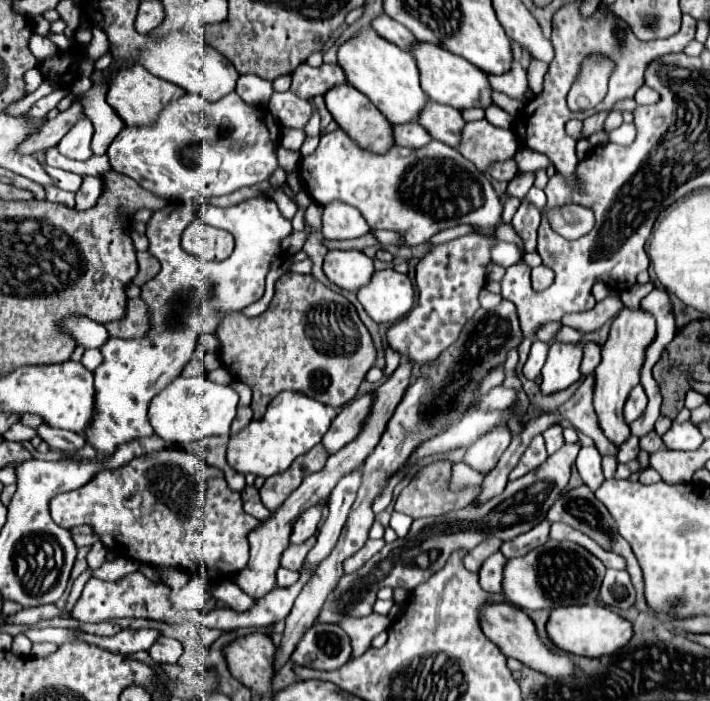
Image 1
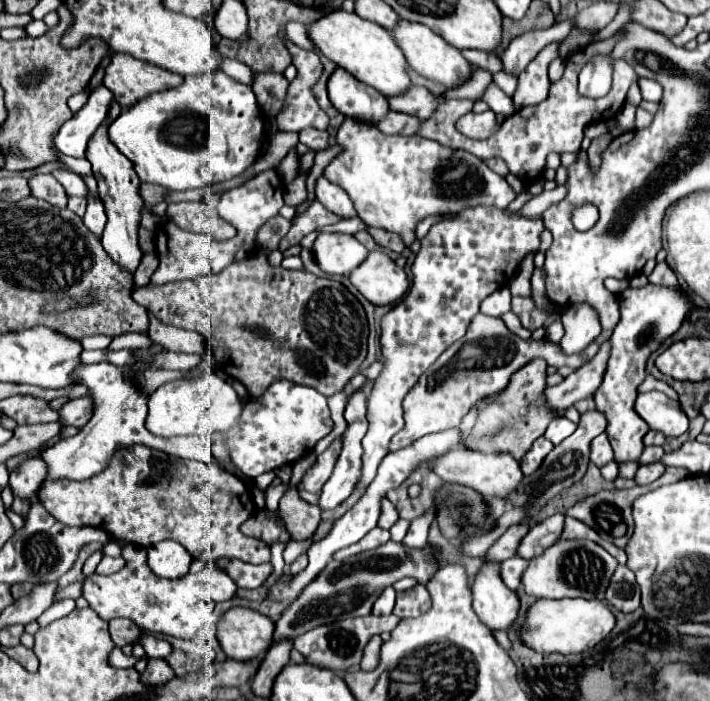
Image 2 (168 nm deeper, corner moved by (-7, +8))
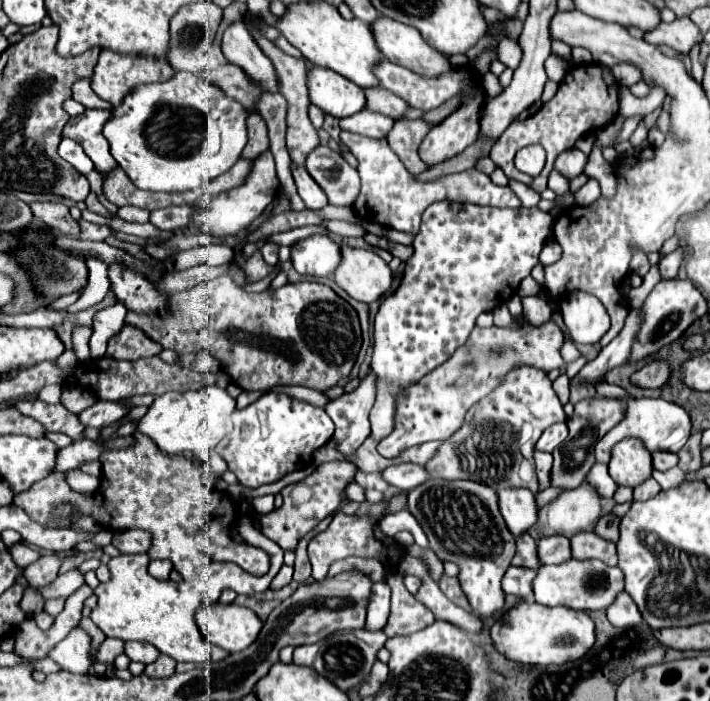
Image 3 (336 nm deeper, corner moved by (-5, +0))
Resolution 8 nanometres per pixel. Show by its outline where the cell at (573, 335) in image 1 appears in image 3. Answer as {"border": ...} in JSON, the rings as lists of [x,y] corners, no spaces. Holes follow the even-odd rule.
{"border":[[[567,339],[565,343],[563,343],[561,347],[561,357],[565,363],[571,363],[571,361],[575,361],[575,359],[579,359],[581,357],[581,353],[575,349],[575,345]]]}

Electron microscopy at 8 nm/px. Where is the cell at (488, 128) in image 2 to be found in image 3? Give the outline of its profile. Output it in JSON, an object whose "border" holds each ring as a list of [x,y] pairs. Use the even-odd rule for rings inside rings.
{"border":[[[383,59],[375,67],[373,73],[379,79],[379,87],[389,89],[391,93],[405,99],[405,103],[409,107],[415,107],[415,109],[421,109],[421,111],[429,111],[433,107],[443,105],[451,97],[461,95],[459,107],[451,115],[447,115],[437,127],[433,127],[431,135],[427,135],[423,139],[423,143],[419,145],[419,157],[423,159],[423,163],[437,165],[445,159],[451,159],[451,157],[459,155],[461,151],[465,151],[469,145],[475,143],[477,131],[479,131],[479,117],[481,117],[481,109],[483,109],[483,103],[485,103],[485,89],[483,89],[483,83],[481,83],[481,75],[475,69],[463,65],[463,67],[451,67],[449,71],[445,71],[437,77],[425,77],[425,75],[417,75],[417,73],[405,69],[405,67],[399,67],[399,65]]]}

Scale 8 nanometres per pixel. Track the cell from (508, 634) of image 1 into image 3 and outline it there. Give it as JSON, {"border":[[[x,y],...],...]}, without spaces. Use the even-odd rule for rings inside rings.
{"border":[[[427,479],[409,491],[407,509],[419,521],[435,555],[459,567],[459,583],[473,611],[489,617],[503,609],[505,593],[501,579],[515,555],[515,537],[503,521],[495,489],[475,481]]]}

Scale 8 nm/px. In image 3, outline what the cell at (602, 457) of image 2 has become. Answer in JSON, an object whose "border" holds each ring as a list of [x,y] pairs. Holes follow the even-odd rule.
{"border":[[[629,399],[627,401],[627,413],[621,423],[617,423],[597,445],[595,445],[595,457],[599,463],[609,463],[611,449],[619,439],[625,437],[637,437],[643,441],[643,445],[653,453],[653,451],[669,451],[677,453],[689,439],[691,431],[691,417],[689,413],[665,399]]]}

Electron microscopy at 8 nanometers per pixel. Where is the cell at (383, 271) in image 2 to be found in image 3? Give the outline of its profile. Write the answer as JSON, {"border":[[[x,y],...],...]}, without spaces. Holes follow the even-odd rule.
{"border":[[[341,245],[341,263],[333,273],[333,279],[353,299],[373,303],[389,291],[393,273],[377,253]]]}

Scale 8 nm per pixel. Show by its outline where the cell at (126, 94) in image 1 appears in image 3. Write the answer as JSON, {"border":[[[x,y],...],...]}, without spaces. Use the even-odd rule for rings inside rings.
{"border":[[[101,49],[99,61],[95,65],[95,71],[91,75],[91,87],[97,91],[99,97],[103,97],[105,101],[109,101],[111,105],[119,105],[123,101],[123,95],[127,91],[131,91],[131,87],[139,85],[139,83],[157,83],[163,79],[171,79],[173,75],[173,67],[169,65],[167,59],[163,57],[149,57],[149,55],[133,55],[133,53],[117,53],[111,49]]]}

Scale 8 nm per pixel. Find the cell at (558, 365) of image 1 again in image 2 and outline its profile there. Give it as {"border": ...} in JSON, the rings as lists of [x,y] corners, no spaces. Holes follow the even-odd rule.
{"border":[[[585,303],[577,307],[567,307],[567,311],[563,313],[563,327],[565,335],[559,347],[565,355],[579,355],[601,333],[597,313]]]}

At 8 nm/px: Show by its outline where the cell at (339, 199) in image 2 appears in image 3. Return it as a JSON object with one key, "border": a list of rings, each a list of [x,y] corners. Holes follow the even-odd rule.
{"border":[[[291,163],[291,175],[297,185],[297,193],[303,199],[305,207],[309,209],[323,209],[327,205],[327,197],[323,195],[323,189],[313,181],[313,177],[307,173],[305,165]]]}

